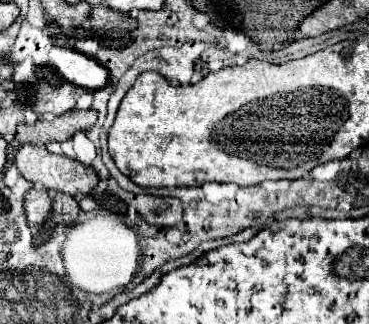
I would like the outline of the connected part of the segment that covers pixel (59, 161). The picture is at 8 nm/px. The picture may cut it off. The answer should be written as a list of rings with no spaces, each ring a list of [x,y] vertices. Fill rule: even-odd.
[[[21,145],[21,149],[15,153],[15,167],[21,171],[21,175],[31,181],[31,183],[41,183],[45,189],[53,189],[53,191],[61,191],[67,195],[75,195],[75,193],[91,193],[93,187],[97,185],[99,177],[95,173],[93,167],[85,167],[75,159],[69,159],[65,155],[53,155],[49,153],[45,147],[39,145]]]

